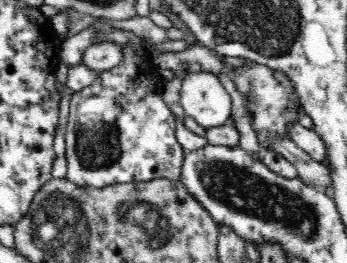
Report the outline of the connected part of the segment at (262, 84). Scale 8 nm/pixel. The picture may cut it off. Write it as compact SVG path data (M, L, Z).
M249 57L243 58L246 59L244 65L230 68L230 79L234 82L236 91L242 93L246 101L246 108L251 117L250 123L254 133L258 136L260 149L272 150L280 139L290 141L289 129L294 124L298 124L303 105L293 79L285 71L272 69Z

